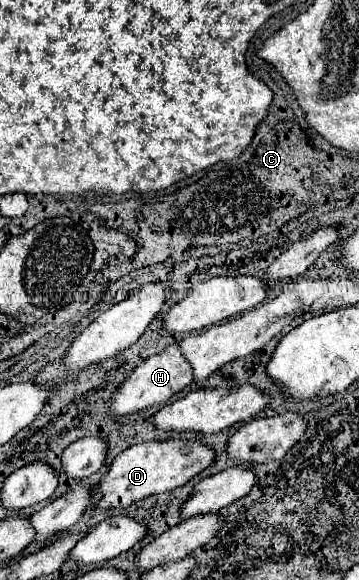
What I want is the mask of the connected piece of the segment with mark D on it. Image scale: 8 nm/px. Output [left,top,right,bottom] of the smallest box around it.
[93,439,215,511]

